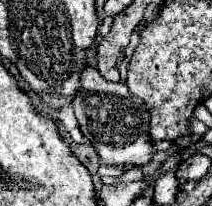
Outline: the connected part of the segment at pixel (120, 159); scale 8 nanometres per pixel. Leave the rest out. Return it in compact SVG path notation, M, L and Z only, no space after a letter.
M86 65L80 73L80 89L72 101L74 113L84 137L98 151L106 165L144 165L150 161L152 139L148 135L150 115L144 103L130 95L124 83L106 81L96 67Z

